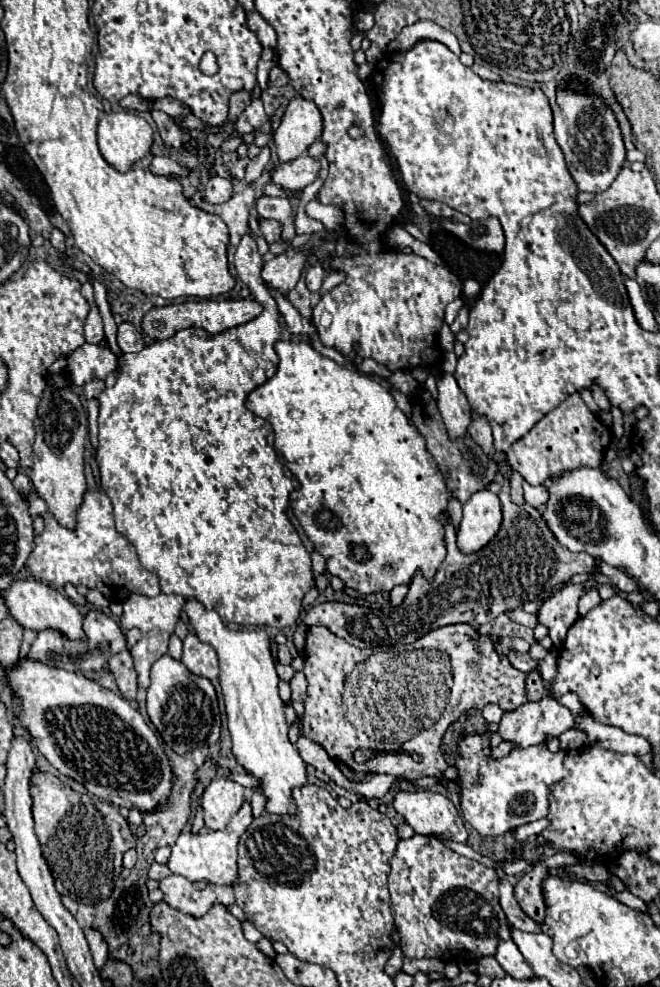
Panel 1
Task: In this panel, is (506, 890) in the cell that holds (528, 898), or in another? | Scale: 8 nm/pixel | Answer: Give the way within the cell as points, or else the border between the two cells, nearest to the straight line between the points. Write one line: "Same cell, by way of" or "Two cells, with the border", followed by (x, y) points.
Two cells, with the border (514, 887), (516, 901), (524, 910), (524, 913), (530, 919), (540, 924)

